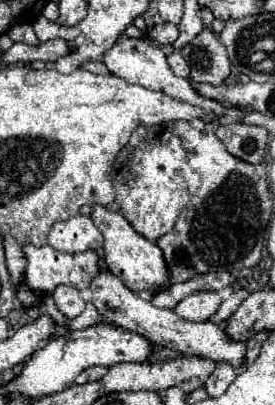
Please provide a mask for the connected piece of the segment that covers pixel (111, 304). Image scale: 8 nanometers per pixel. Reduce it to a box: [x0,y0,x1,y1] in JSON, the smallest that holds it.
[88,270,246,368]

